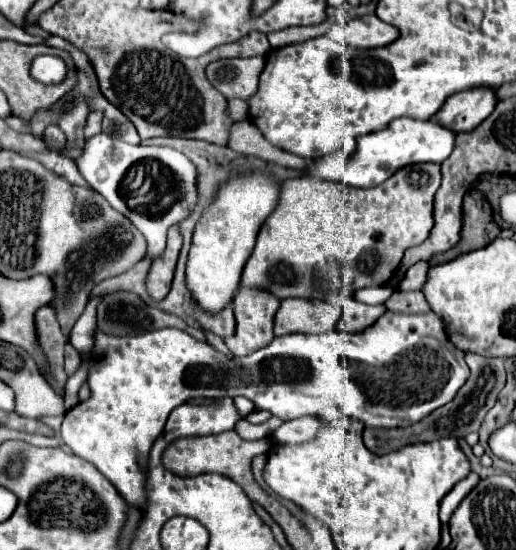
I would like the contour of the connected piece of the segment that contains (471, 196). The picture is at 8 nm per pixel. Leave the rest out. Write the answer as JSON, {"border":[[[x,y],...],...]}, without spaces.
{"border":[[[470,190],[464,196],[464,204],[462,204],[460,242],[454,248],[450,248],[448,252],[432,256],[428,260],[428,264],[438,266],[442,262],[450,262],[450,260],[458,258],[460,254],[484,248],[498,236],[498,232],[500,232],[500,228],[492,222],[492,208],[490,208],[488,200],[480,192]]]}

